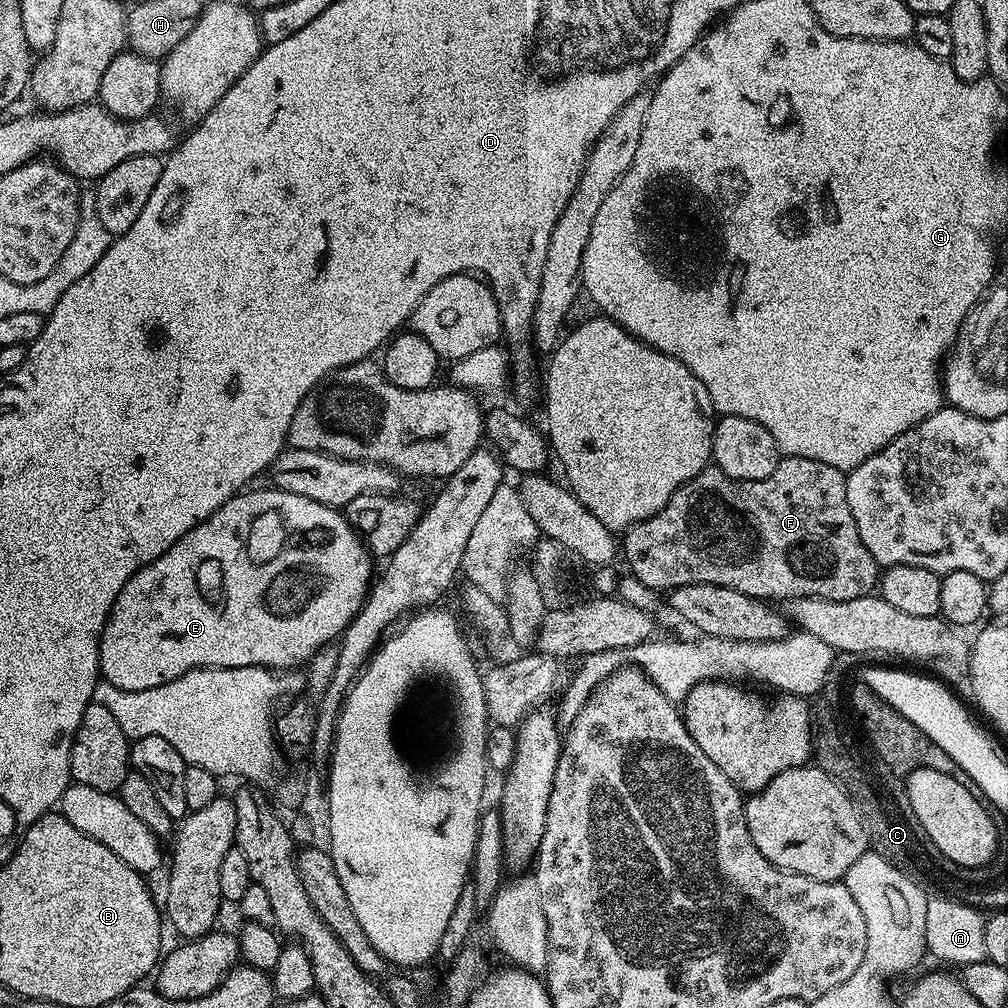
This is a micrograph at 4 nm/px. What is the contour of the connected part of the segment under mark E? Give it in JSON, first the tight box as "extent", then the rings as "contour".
{"extent":[100,486,374,692],"contour":[[[275,486],[267,487],[260,488],[257,492],[245,490],[239,496],[231,496],[217,512],[210,514],[210,518],[206,518],[201,524],[195,524],[185,536],[174,542],[174,546],[170,546],[170,550],[166,550],[166,554],[137,570],[130,582],[122,586],[100,639],[100,675],[103,683],[118,686],[118,690],[137,692],[162,686],[195,668],[241,668],[257,664],[263,668],[292,670],[288,668],[296,668],[299,664],[300,667],[307,665],[315,652],[329,647],[344,634],[344,629],[358,615],[368,597],[374,580],[373,553],[341,509],[284,492]]]}

